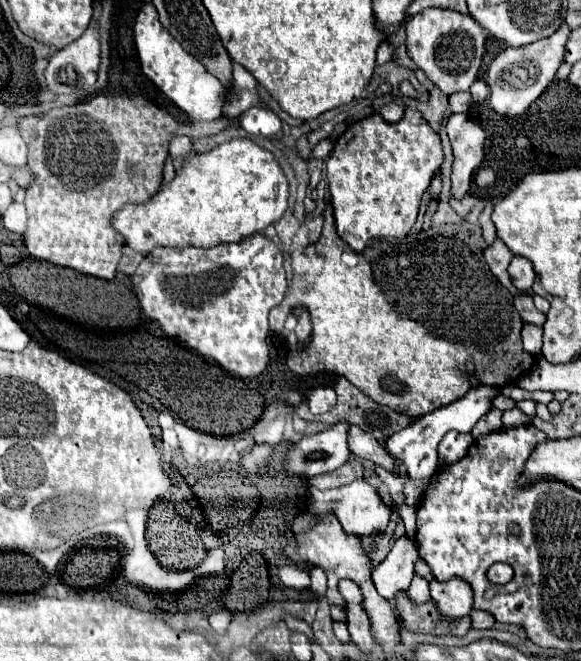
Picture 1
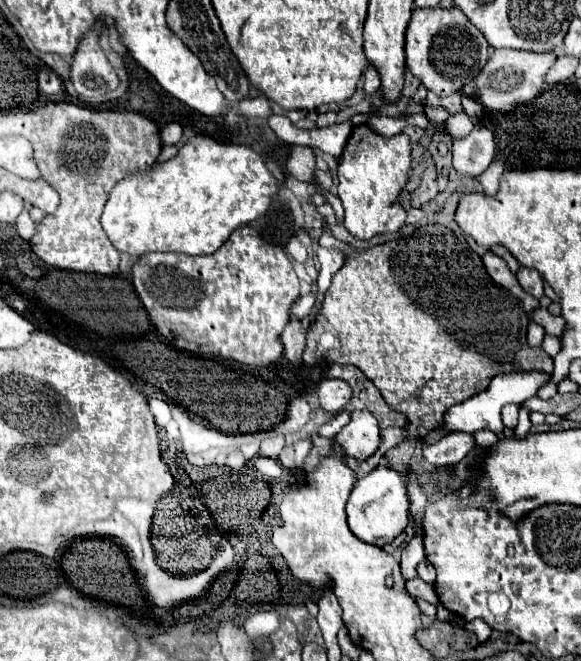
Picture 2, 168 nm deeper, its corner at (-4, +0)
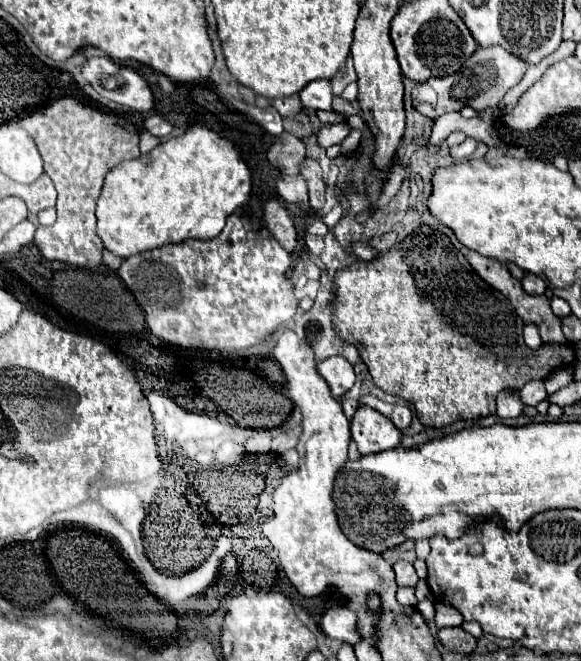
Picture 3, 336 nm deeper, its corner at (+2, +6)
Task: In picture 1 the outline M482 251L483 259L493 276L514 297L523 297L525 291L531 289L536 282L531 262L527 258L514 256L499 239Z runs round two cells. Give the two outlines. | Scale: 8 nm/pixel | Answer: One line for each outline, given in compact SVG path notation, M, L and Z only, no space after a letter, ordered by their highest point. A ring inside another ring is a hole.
M499 239L494 240L493 244L488 245L482 251L484 261L489 265L489 270L500 285L505 287L514 297L523 297L525 292L517 289L508 274L508 267L514 254Z
M514 256L508 267L508 274L511 277L512 283L518 290L528 291L536 282L536 273L533 266L527 258Z

